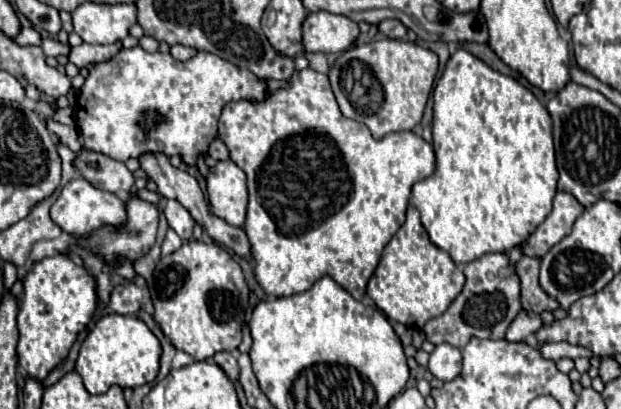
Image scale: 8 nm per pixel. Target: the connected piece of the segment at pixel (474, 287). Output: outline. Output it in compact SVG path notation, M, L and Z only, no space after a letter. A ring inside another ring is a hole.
M490 253L468 263L464 267L466 285L462 293L452 301L446 313L434 317L424 325L426 339L434 345L450 343L454 347L464 347L472 337L480 339L504 339L506 329L522 311L520 303L520 277L514 263L510 263L506 253Z

